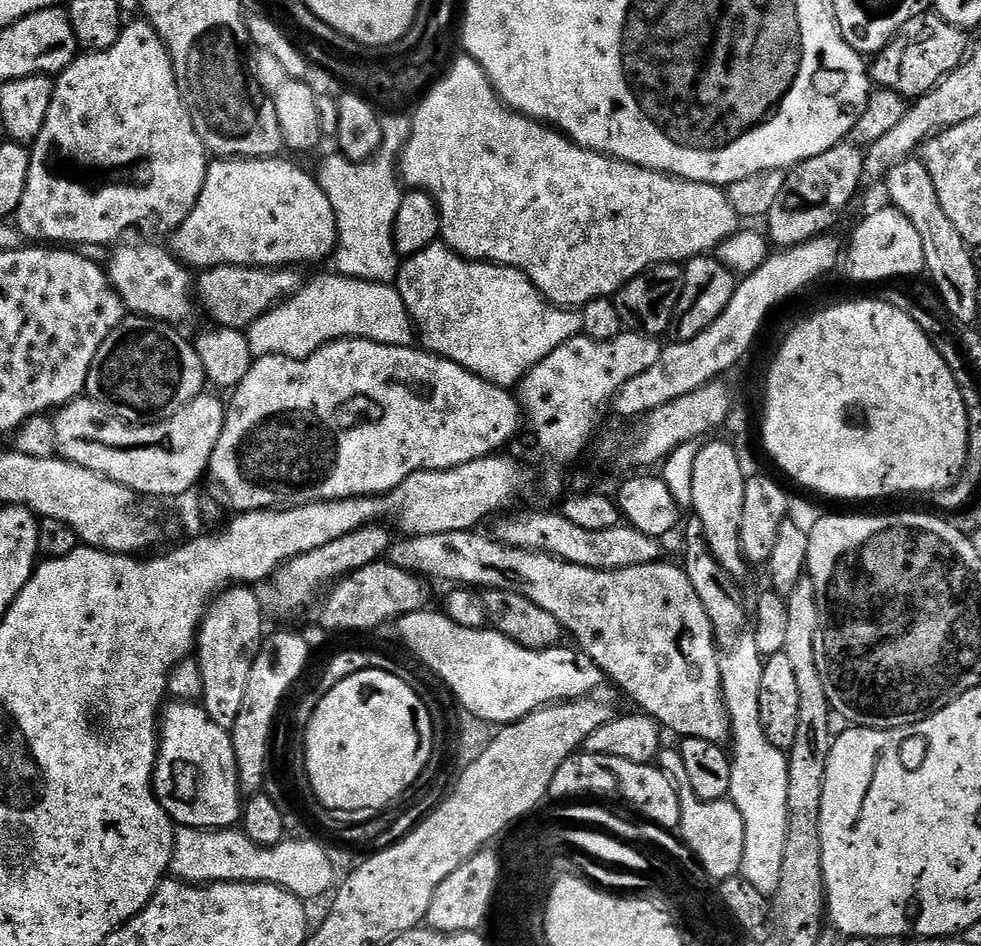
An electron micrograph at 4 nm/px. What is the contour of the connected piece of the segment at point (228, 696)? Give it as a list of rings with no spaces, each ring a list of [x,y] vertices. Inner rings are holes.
[[[229,586],[219,593],[209,603],[204,614],[204,621],[200,624],[200,631],[196,633],[194,645],[195,659],[200,661],[202,670],[202,706],[206,714],[218,726],[231,729],[234,722],[238,722],[238,710],[242,710],[242,698],[246,698],[246,682],[250,682],[250,670],[254,666],[254,658],[264,643],[266,629],[264,629],[264,608],[255,596],[253,589],[248,586]]]

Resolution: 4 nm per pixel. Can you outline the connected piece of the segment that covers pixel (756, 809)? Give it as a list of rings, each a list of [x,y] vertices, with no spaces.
[[[736,646],[731,649],[732,652],[726,655],[720,662],[720,693],[724,696],[724,709],[728,712],[728,727],[730,729],[730,755],[732,758],[732,773],[730,774],[730,790],[728,796],[734,806],[738,806],[738,814],[742,814],[742,826],[746,834],[746,842],[742,846],[742,866],[739,875],[743,876],[746,882],[750,882],[755,889],[760,890],[761,894],[771,897],[778,890],[778,882],[782,882],[782,853],[786,850],[786,830],[788,829],[788,811],[786,810],[786,790],[790,787],[790,778],[788,777],[788,758],[783,748],[776,748],[768,738],[766,732],[762,730],[762,718],[758,711],[758,701],[762,695],[762,670],[764,669],[765,657],[758,654],[758,650],[751,646],[740,648]]]

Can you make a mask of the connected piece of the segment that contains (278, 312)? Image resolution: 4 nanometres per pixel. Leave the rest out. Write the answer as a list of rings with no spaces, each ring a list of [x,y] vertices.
[[[339,274],[320,276],[303,285],[288,300],[281,300],[246,330],[253,357],[285,356],[305,360],[334,340],[373,340],[379,344],[411,348],[418,333],[402,294],[392,284],[346,278]]]

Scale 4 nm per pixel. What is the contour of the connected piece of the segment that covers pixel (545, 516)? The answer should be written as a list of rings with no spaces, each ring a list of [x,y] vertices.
[[[559,511],[520,512],[513,520],[499,520],[490,529],[491,535],[499,544],[531,552],[545,552],[560,560],[594,570],[626,570],[630,566],[655,564],[661,559],[661,541],[650,534],[642,534],[642,530],[628,527],[624,522],[610,530],[581,530],[574,526],[574,522],[566,522],[566,518]]]

